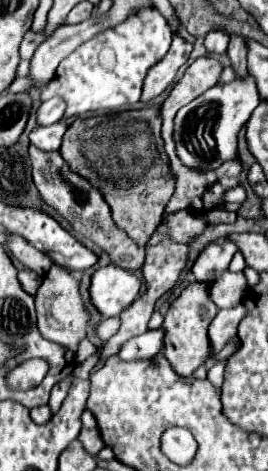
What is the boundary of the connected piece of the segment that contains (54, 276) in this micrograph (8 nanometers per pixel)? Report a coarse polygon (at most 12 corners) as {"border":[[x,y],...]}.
{"border":[[51,266],[35,294],[39,332],[77,350],[79,282]]}

